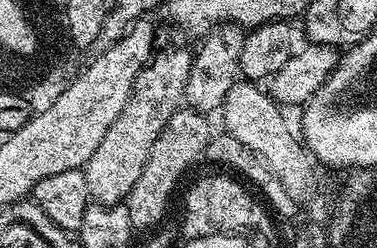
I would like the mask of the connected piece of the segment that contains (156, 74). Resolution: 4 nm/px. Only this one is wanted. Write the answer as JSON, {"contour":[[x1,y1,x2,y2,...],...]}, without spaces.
{"contour":[[167,49,164,53,156,52,137,75,135,88,121,115,113,119,113,127,105,131,105,139,101,139,97,151,89,155,87,164,82,168,88,198,94,204,126,202,133,183,137,183,137,179,141,179,141,171,145,171,145,163,149,159,149,151,153,151,153,143,157,143,157,135,165,131,165,123,169,123,184,104,192,60,192,50]]}

